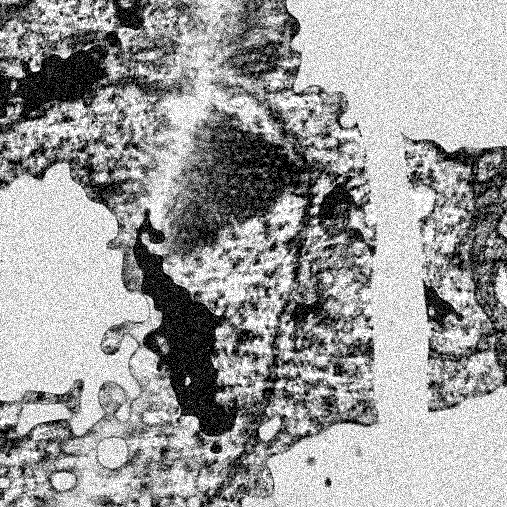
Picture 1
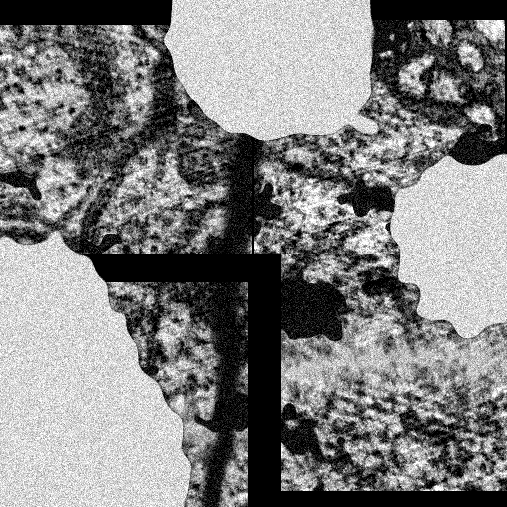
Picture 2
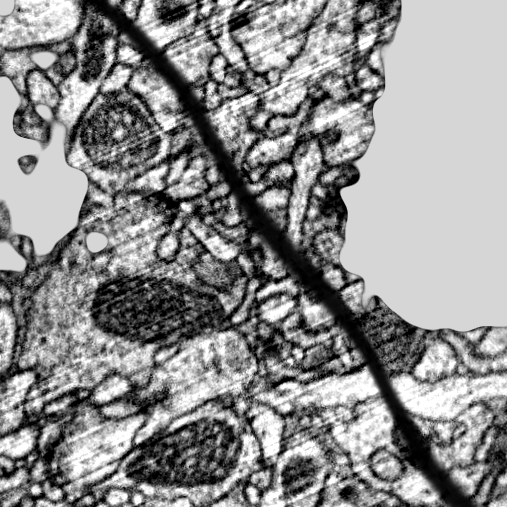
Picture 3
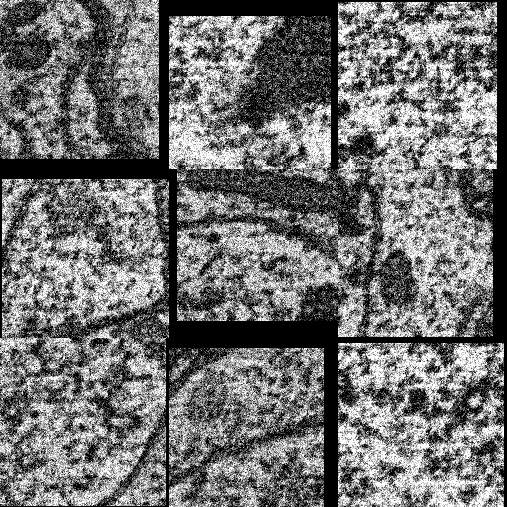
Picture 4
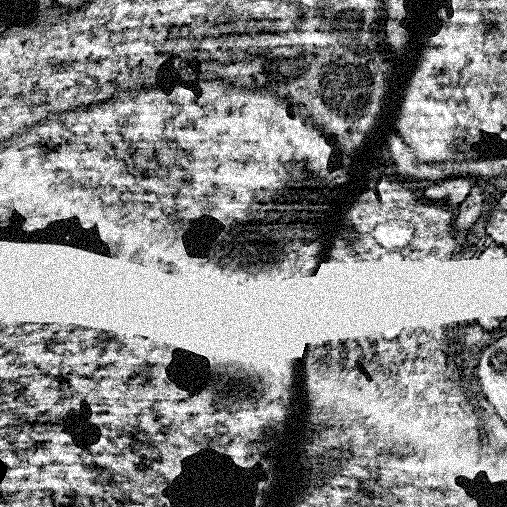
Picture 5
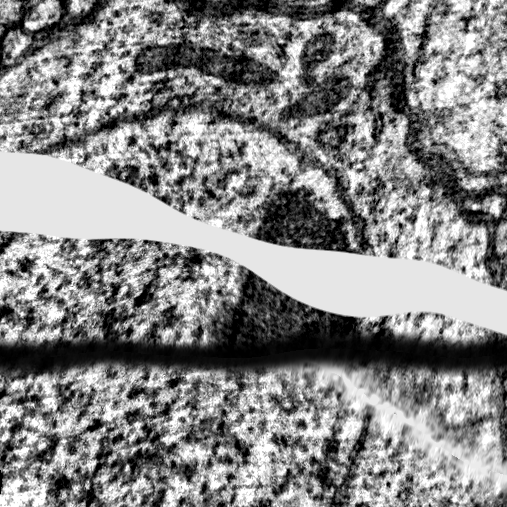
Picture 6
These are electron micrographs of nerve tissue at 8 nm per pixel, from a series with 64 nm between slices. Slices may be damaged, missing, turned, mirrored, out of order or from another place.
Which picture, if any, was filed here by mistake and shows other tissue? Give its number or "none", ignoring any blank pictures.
3

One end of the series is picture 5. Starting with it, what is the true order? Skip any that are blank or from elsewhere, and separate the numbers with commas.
5, 2, 1, 6, 4

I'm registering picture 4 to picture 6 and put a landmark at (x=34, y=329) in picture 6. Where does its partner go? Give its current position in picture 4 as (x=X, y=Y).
(x=390, y=46)

